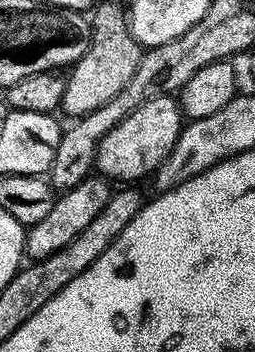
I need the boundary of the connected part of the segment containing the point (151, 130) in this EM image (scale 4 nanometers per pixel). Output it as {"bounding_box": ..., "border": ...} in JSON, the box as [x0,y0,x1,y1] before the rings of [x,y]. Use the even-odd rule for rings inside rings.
{"bounding_box":[94,95,184,183],"border":[[[163,95],[146,98],[143,105],[136,107],[136,111],[132,111],[119,125],[112,127],[112,131],[108,131],[108,135],[104,135],[104,139],[100,139],[98,154],[94,157],[97,172],[102,172],[103,175],[101,174],[101,176],[103,178],[119,177],[120,180],[124,181],[122,183],[134,183],[130,181],[144,176],[145,173],[151,172],[150,174],[153,174],[161,168],[167,155],[174,150],[174,145],[178,142],[178,137],[182,134],[183,128],[184,114],[177,96]]]}

